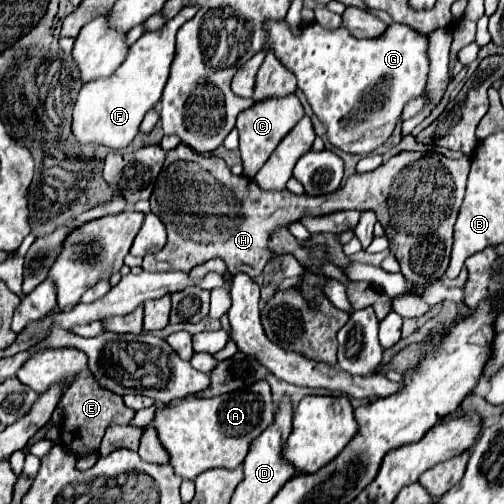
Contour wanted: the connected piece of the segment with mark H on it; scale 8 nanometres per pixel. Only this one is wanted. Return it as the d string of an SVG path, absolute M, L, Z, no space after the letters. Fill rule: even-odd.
M178 144L170 152L166 152L166 160L162 166L162 172L156 180L156 188L150 198L152 212L158 214L158 218L164 222L168 232L166 246L156 252L144 256L142 268L148 272L190 272L194 266L212 260L222 258L230 270L230 274L246 272L250 278L256 278L262 274L270 250L266 246L266 238L278 228L288 226L294 220L300 220L302 214L330 214L338 210L372 210L378 216L378 222L384 226L386 236L390 240L390 250L396 254L402 274L408 282L426 286L428 282L442 278L448 260L450 260L450 248L452 248L452 228L456 222L456 214L462 206L464 190L466 190L466 178L470 170L470 158L464 156L460 160L450 160L442 154L422 154L422 152L400 152L392 156L386 164L378 166L372 172L366 174L352 174L342 188L338 188L332 194L324 196L296 196L288 190L282 192L264 192L260 186L256 186L254 180L246 176L234 176L226 162L216 156L208 154L196 154L190 146ZM202 216L214 216L216 222L202 222Z

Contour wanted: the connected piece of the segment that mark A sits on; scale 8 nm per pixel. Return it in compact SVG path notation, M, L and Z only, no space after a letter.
M260 380L244 390L202 398L202 400L184 400L178 406L156 410L154 426L158 430L160 442L170 454L170 464L174 472L182 478L194 480L198 474L210 468L238 468L256 436L260 436L274 416L274 404L270 386L266 380Z

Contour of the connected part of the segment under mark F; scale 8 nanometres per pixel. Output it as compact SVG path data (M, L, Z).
M198 6L182 8L172 20L168 20L160 28L160 36L158 30L142 34L130 46L126 60L118 66L118 70L112 76L82 86L72 114L72 134L80 144L100 144L110 150L120 150L134 140L144 114L156 106L168 80L170 62L174 58L176 32L186 20L190 20L196 14L196 10Z

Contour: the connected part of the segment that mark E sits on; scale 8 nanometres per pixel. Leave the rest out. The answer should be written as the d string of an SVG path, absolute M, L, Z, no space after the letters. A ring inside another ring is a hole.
M84 374L62 392L58 408L62 408L64 414L60 424L60 442L74 456L98 454L104 430L110 424L130 424L136 414L134 410L128 410L128 406L124 406L122 396L100 388L92 376L84 378Z

